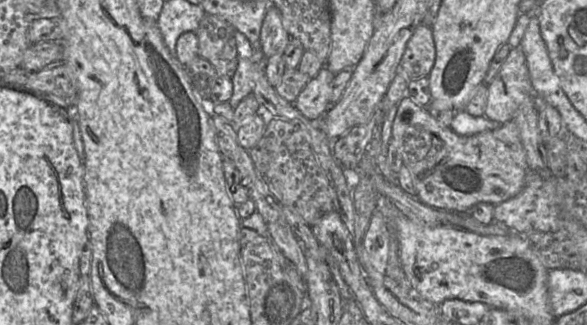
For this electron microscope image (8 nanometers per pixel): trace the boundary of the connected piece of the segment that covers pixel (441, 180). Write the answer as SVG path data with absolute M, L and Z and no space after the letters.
M403 98L398 104L390 140L412 178L419 201L437 209L467 213L477 203L497 205L521 192L529 168L514 121L497 129L461 136L450 127L441 126L426 107Z

